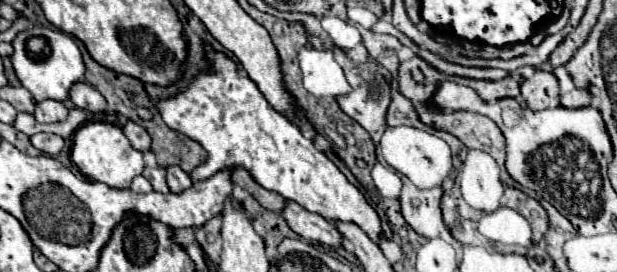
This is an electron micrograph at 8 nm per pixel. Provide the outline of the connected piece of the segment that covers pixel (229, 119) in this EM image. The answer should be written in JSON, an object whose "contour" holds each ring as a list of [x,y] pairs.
{"contour":[[[210,46],[206,52],[214,60],[216,72],[200,74],[186,92],[156,102],[164,122],[172,130],[194,138],[208,152],[208,162],[198,166],[190,178],[206,180],[222,168],[242,166],[266,190],[278,192],[330,222],[354,222],[378,244],[382,240],[382,222],[364,194],[346,180],[324,152],[314,148],[312,140],[302,136],[298,126],[268,104],[250,78],[238,74],[236,64],[228,56],[214,52]]]}

